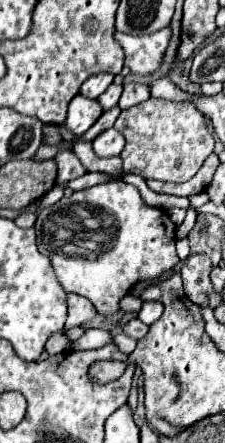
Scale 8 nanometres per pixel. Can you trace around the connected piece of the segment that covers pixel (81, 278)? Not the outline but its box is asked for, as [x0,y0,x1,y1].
[34,181,180,315]

